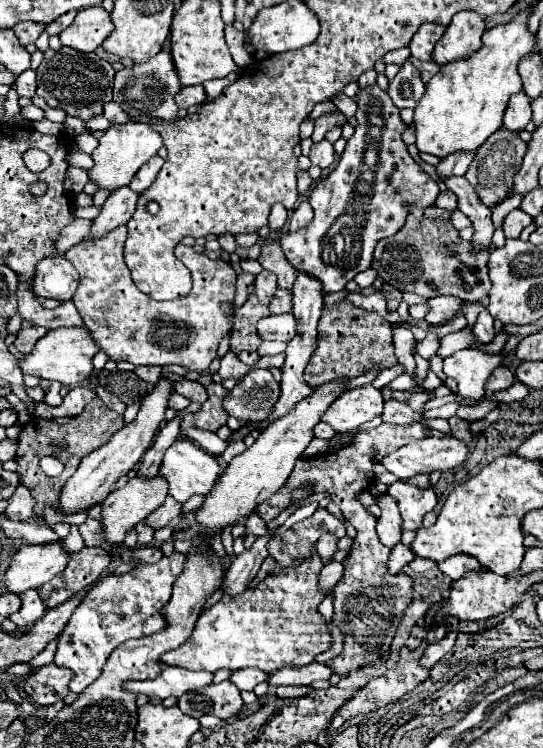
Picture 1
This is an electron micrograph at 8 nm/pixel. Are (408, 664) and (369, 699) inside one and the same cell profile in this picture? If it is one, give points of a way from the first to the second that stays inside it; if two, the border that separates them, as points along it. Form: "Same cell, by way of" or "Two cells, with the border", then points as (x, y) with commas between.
Same cell, by way of (393, 683)

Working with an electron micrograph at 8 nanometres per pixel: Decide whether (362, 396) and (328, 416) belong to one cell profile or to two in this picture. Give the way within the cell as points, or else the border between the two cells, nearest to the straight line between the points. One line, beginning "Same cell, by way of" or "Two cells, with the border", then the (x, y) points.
Same cell, by way of (356, 404)

